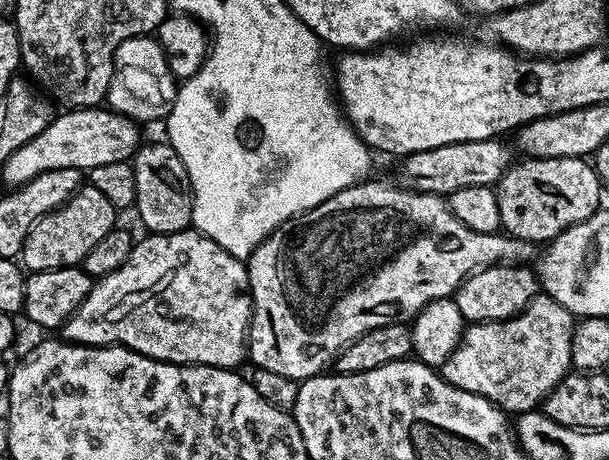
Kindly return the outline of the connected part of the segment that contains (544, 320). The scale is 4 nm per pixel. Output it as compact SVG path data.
M545 295L533 297L530 306L507 321L480 321L465 326L462 340L454 353L440 367L440 372L452 387L460 387L469 393L480 395L510 415L519 415L537 410L547 395L571 372L572 337L576 318L556 299Z

